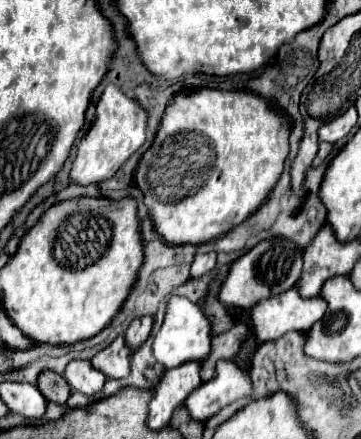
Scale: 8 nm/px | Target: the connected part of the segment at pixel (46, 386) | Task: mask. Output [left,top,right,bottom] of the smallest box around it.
[38,371,70,405]

